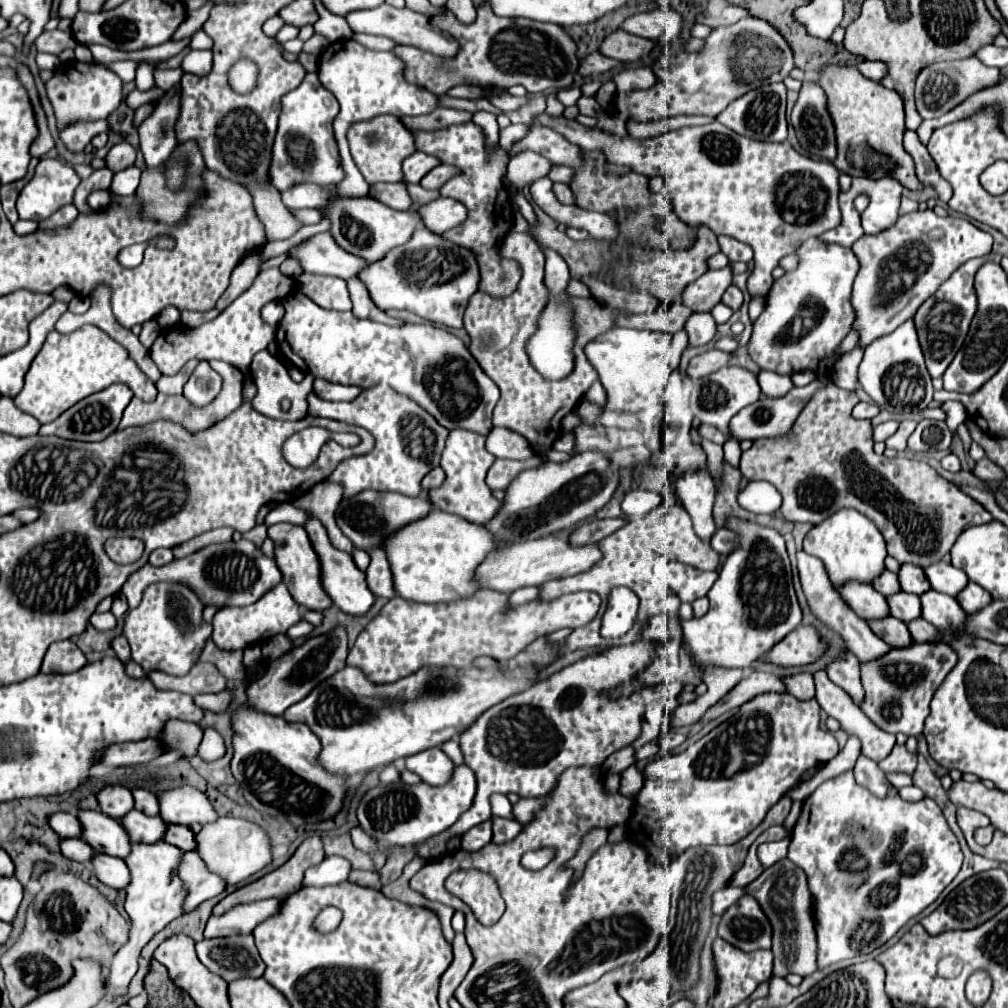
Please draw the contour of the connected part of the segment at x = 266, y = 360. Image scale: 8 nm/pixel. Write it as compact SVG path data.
M262 350L252 360L252 378L254 378L256 386L258 386L258 394L252 400L252 406L258 412L264 412L268 418L276 418L276 420L300 420L300 418L306 416L306 412L308 412L306 394L312 392L314 376L308 374L302 380L302 384L296 384L296 382L290 380L286 368L268 350Z

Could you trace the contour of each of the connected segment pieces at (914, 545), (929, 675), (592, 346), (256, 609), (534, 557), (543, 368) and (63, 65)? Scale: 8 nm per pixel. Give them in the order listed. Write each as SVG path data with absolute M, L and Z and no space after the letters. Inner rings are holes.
M832 382L816 390L796 420L794 438L762 438L756 440L750 450L742 452L740 460L742 476L746 480L772 482L784 496L780 514L790 522L820 524L824 518L828 518L840 508L854 508L862 512L882 532L890 556L894 556L900 564L916 564L920 568L942 560L950 552L952 544L956 542L956 538L964 528L994 520L992 514L984 510L982 504L964 494L956 484L944 480L926 462L908 458L888 460L886 456L876 456L872 450L874 441L870 420L852 418L852 408L858 402L860 400L854 392L842 390Z
M912 644L908 648L894 648L876 662L862 664L862 686L866 690L862 712L884 732L922 734L924 720L930 714L930 700L956 662L958 654L948 644Z
M612 328L586 346L586 356L598 370L600 382L606 390L604 408L610 412L640 412L662 402L664 386L672 374L670 370L670 342L672 336L664 332Z
M280 584L280 586L272 588L268 594L264 594L258 602L250 604L250 606L244 606L244 608L236 608L236 606L220 608L216 612L216 616L214 616L214 620L212 620L212 624L214 624L212 640L222 650L238 650L238 648L246 648L246 646L254 644L254 642L266 640L270 636L284 634L290 626L294 626L300 620L302 620L300 606L288 594L286 586Z
M548 536L534 542L524 544L510 544L502 546L500 550L492 550L484 562L476 568L476 582L482 586L482 590L496 590L504 594L512 594L518 588L524 586L542 586L548 580L580 574L588 570L592 564L596 564L602 558L598 544L574 548L570 542L562 536Z
M546 250L546 272L544 272L544 286L548 288L548 304L544 306L540 318L538 318L538 330L528 338L526 342L526 354L530 364L546 378L546 380L562 380L566 376L570 376L570 372L574 370L574 342L576 342L576 330L572 320L574 320L574 310L570 304L570 296L566 292L568 282L570 282L570 274L568 274L568 266L566 262L560 258L560 254Z
M78 60L60 62L60 66L54 70L54 76L46 82L46 96L54 108L58 130L64 130L76 122L108 118L122 102L122 80L106 64Z

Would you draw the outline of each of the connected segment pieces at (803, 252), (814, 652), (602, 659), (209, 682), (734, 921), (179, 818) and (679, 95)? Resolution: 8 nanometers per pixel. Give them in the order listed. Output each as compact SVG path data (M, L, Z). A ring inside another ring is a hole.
M808 238L798 250L798 268L792 272L786 272L782 278L774 280L762 314L754 322L754 332L748 344L748 352L756 364L764 370L772 370L778 374L796 374L802 370L812 370L816 374L830 372L836 356L834 350L840 346L844 336L850 332L854 310L850 306L850 294L852 294L852 282L854 276L858 274L860 264L856 262L856 256L852 254L850 248L836 246L836 244L826 244L820 238Z
M800 624L792 634L782 638L772 650L760 658L764 664L780 666L780 668L796 668L808 666L822 658L828 644L822 640L818 630L810 624Z
M652 642L612 647L608 652L570 664L530 690L510 696L508 700L486 710L474 726L460 734L464 764L476 774L478 782L472 808L464 812L452 828L416 844L414 852L430 862L442 858L446 854L448 840L460 838L466 830L492 818L492 794L516 792L520 798L544 796L554 788L562 770L582 764L602 764L612 752L632 744L640 736L640 724L643 724L644 718L655 730L654 740L657 739L661 735L666 712L672 713L679 705L678 697L683 689L681 683L668 683L682 686L676 690L676 696L668 690L662 698L658 698L658 688L652 686L644 686L628 696L610 696L610 692L626 682L625 678L631 677L631 673L640 674L648 664L652 664L654 656L656 644Z
M198 662L190 674L178 678L178 676L168 676L164 672L150 672L148 678L152 684L160 690L176 690L182 694L216 694L226 688L226 678L218 672L218 668L210 662Z
M742 896L722 914L718 936L744 952L768 950L772 928L768 926L768 918L764 918L758 902L752 896Z
M192 786L160 790L156 798L160 804L160 816L164 818L164 822L190 826L190 824L214 822L218 818L206 794L202 794Z
M746 16L736 24L714 28L706 36L704 48L698 54L680 52L676 56L662 56L654 66L656 86L620 94L614 110L610 112L618 116L620 110L626 120L634 122L654 122L680 114L702 114L716 118L730 102L744 96L746 92L756 90L764 84L782 82L792 68L792 50L788 50L784 38L768 22Z

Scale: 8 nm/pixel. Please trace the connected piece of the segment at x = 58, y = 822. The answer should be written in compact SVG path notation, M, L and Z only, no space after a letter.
M56 812L48 816L48 824L60 838L78 838L80 836L80 822L74 814Z

